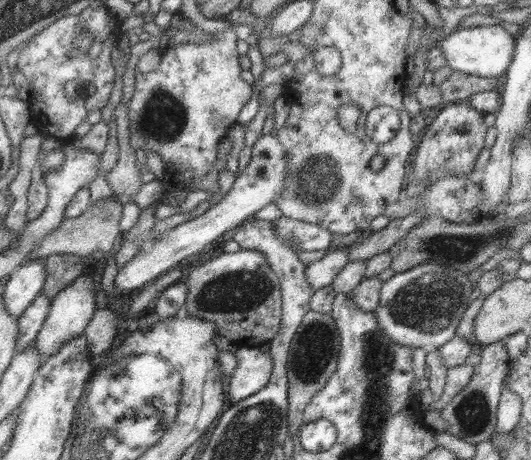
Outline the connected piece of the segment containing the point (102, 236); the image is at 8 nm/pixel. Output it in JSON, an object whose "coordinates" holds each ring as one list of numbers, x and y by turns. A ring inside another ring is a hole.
{"coordinates":[[113,194,91,202,91,204,75,218,63,218,59,221,59,225,51,230,49,236,45,235,39,243,33,247,33,252,27,253,27,260,44,260,50,254,73,254,73,256,80,256,86,258,89,254,101,250,101,252,109,253,115,236,119,230,119,218,121,218,122,205,117,202]]}

